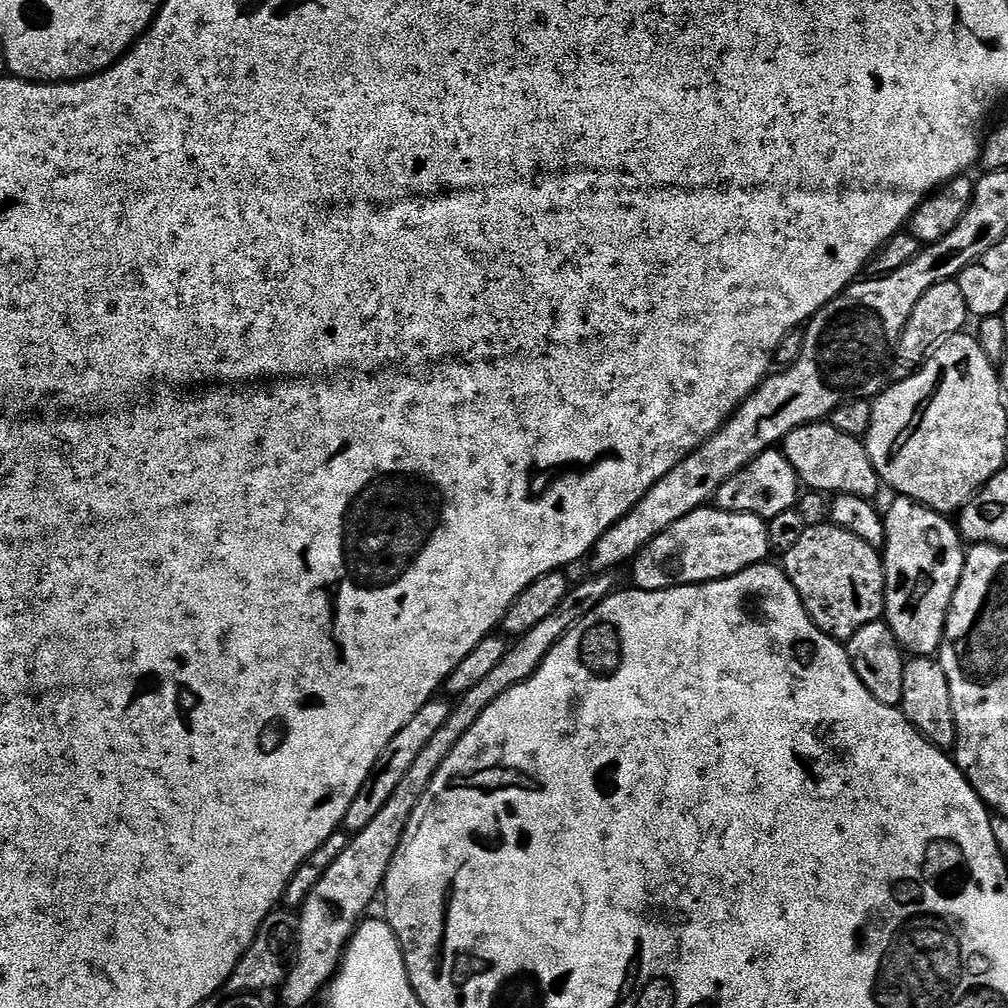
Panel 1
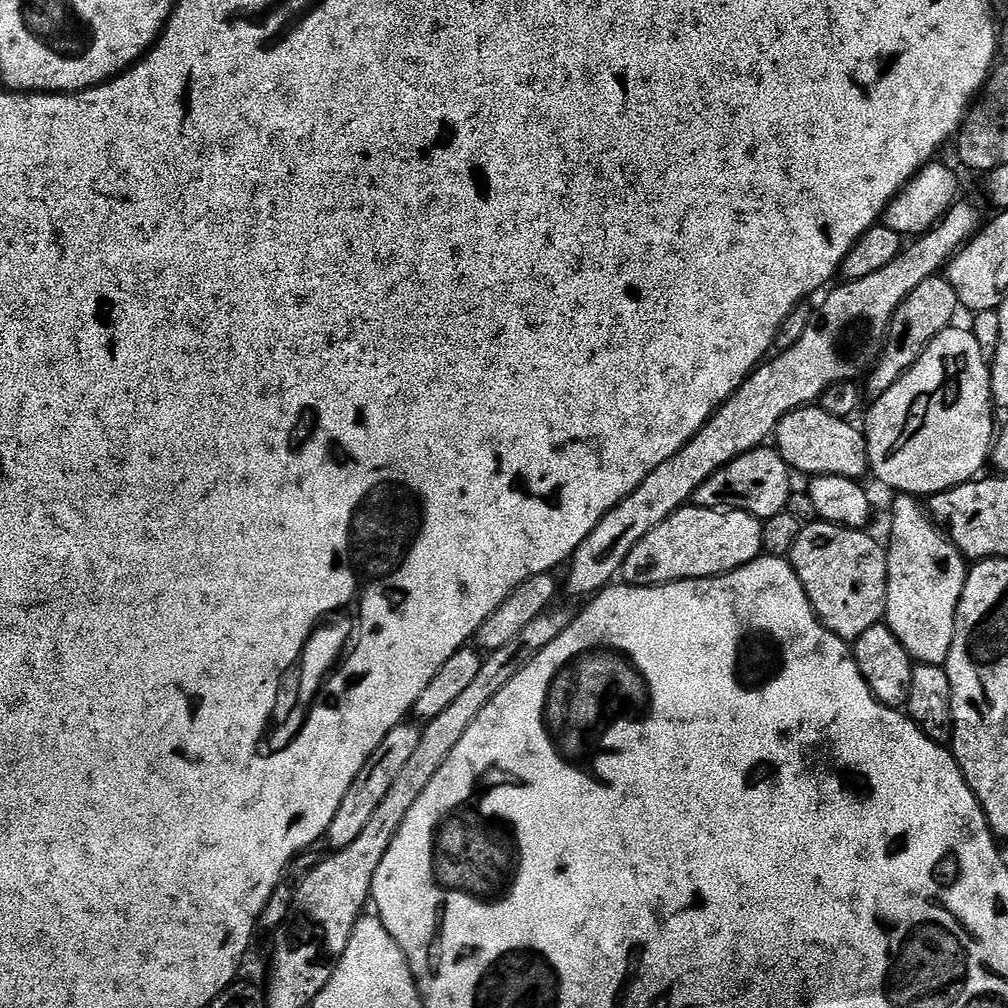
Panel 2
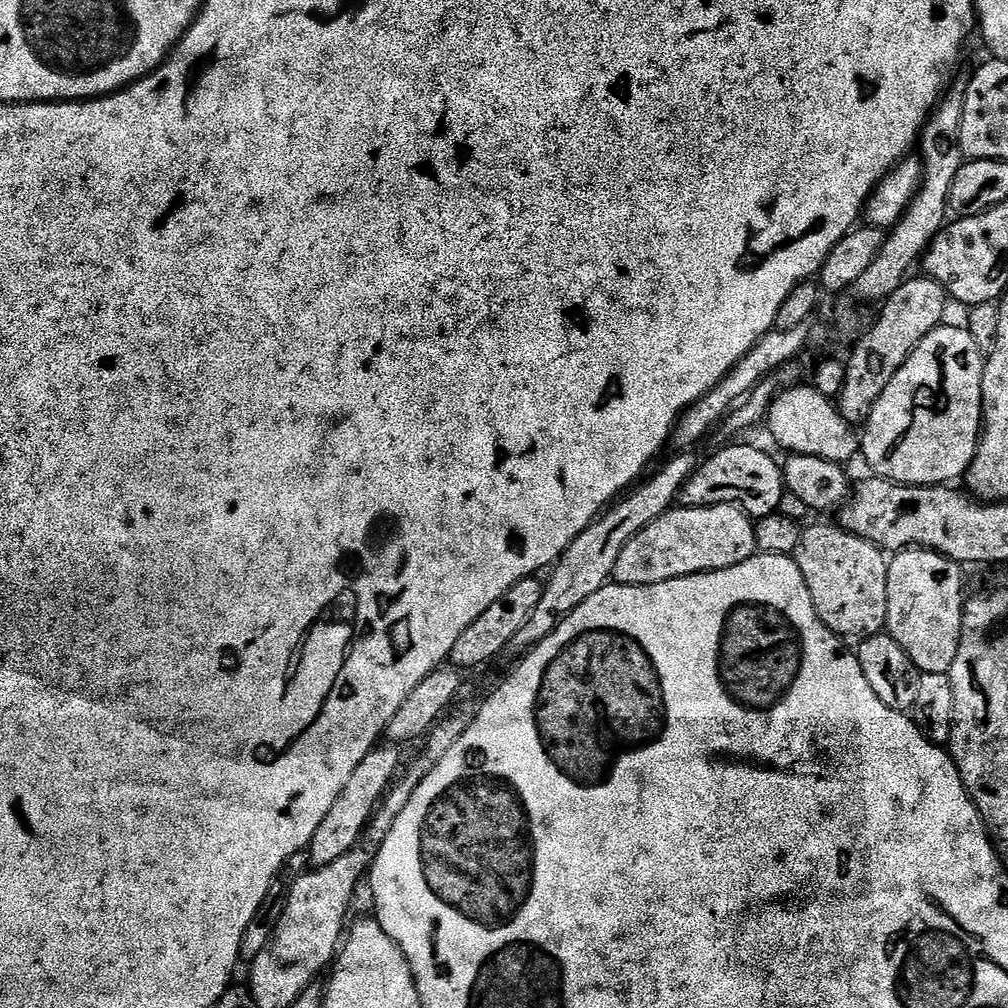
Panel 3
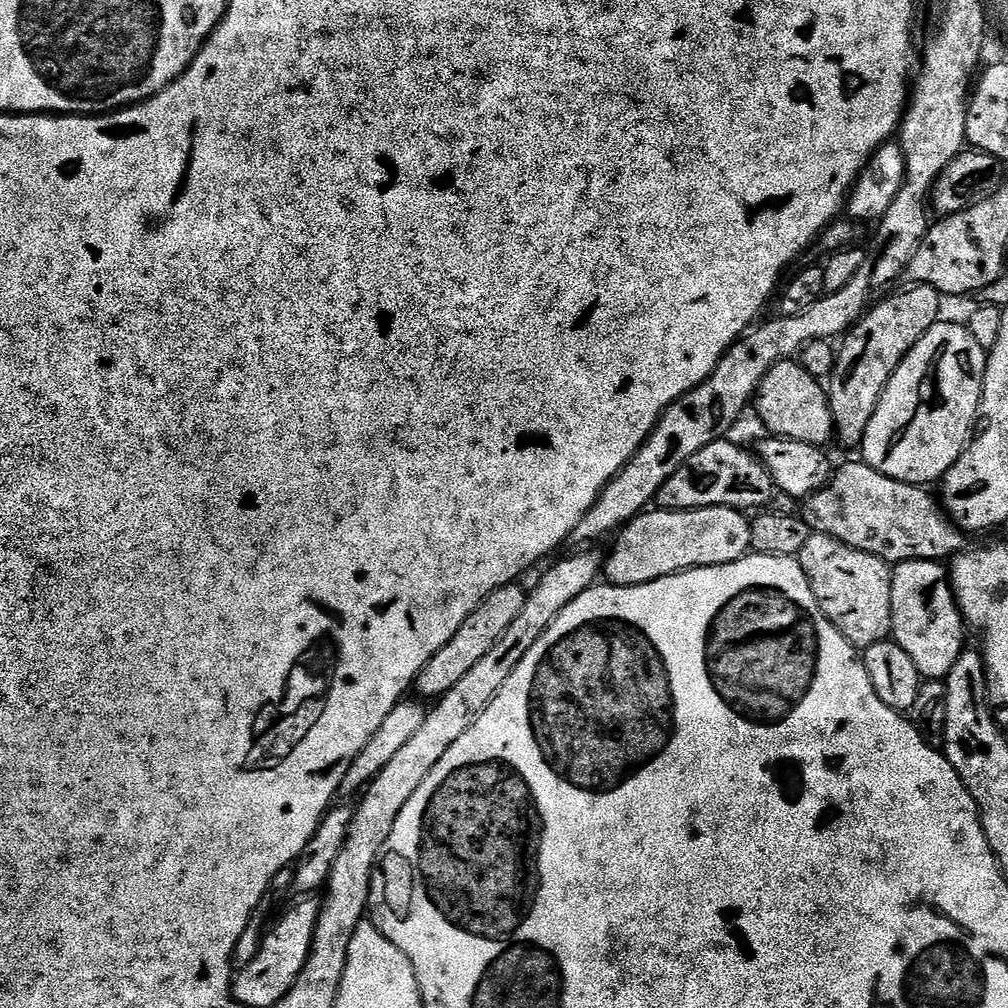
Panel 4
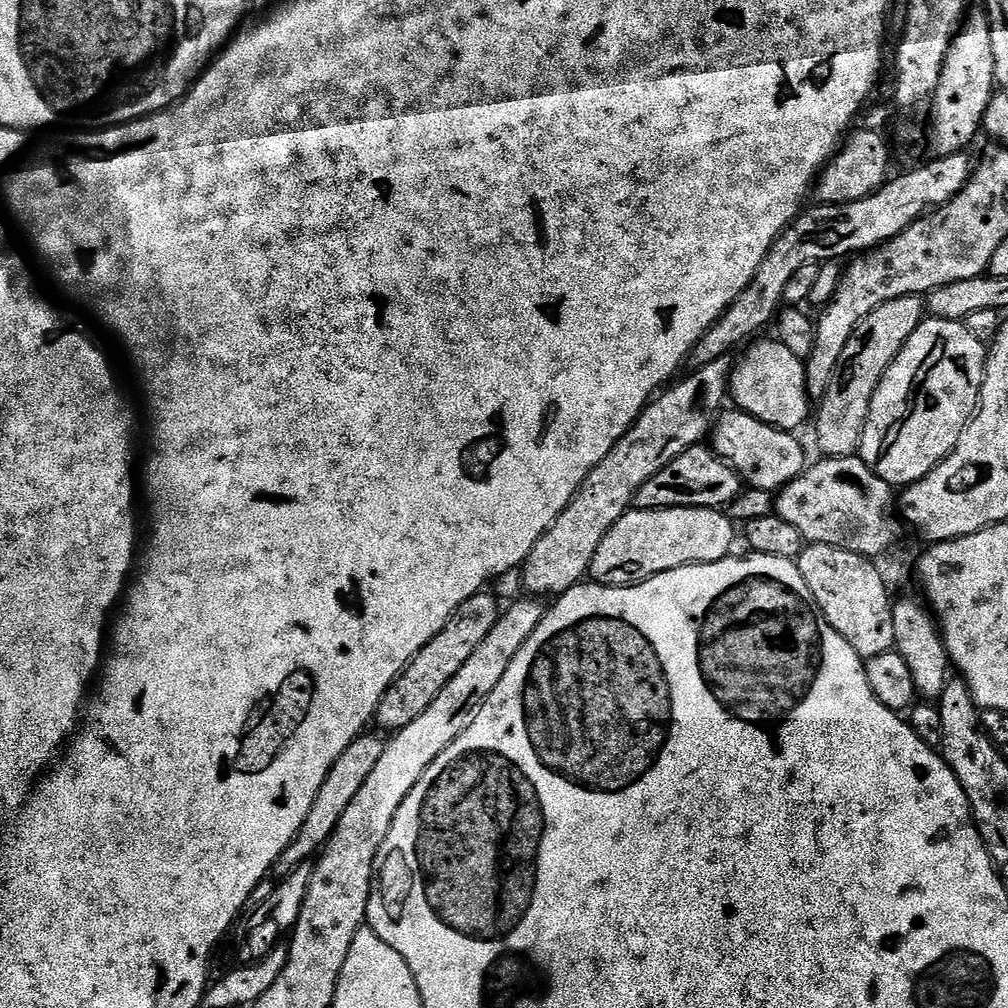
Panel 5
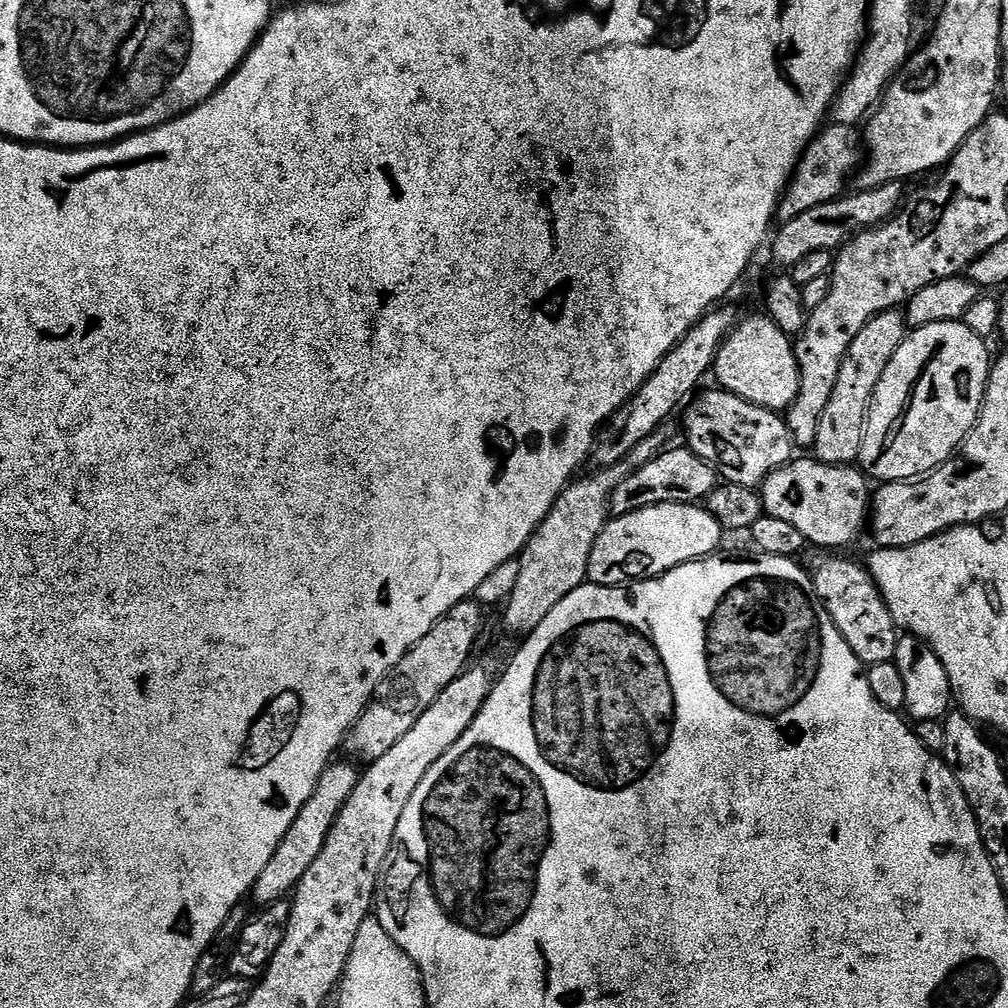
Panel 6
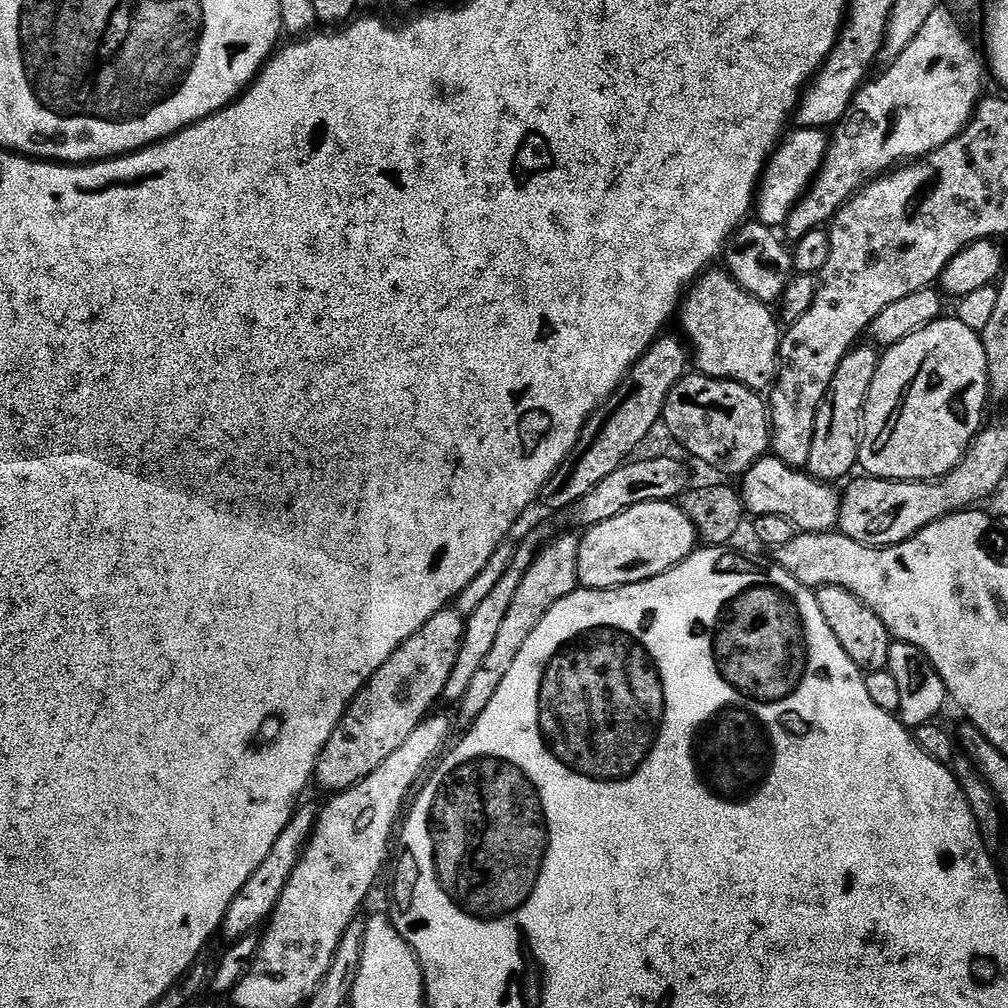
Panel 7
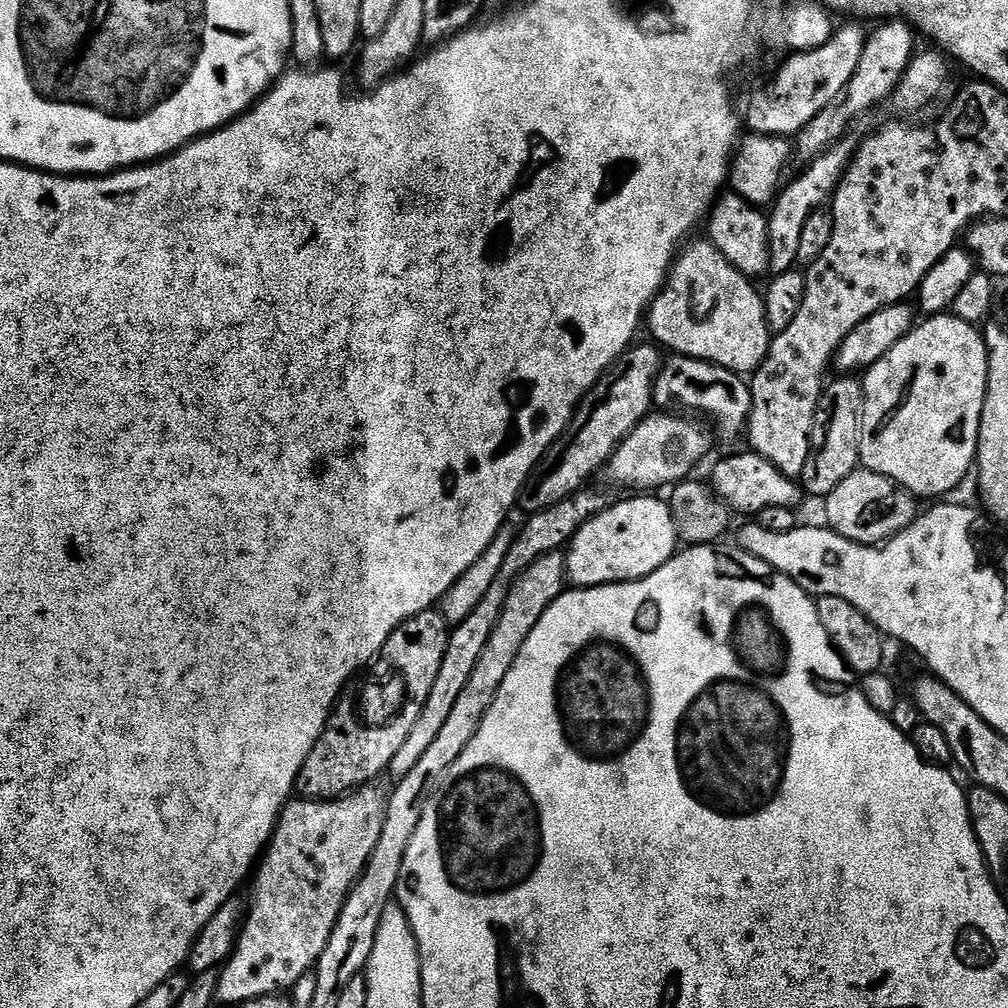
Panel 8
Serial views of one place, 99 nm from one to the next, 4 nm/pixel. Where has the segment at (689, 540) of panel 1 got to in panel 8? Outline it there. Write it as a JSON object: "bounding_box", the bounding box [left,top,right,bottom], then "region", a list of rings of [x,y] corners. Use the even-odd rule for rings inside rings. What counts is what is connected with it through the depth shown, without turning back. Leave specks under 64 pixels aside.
{"bounding_box":[566,494,678,589],"region":[[[636,494],[633,500],[624,500],[621,504],[613,503],[602,514],[598,514],[594,518],[590,518],[590,522],[586,522],[578,530],[578,534],[574,534],[572,543],[567,545],[566,548],[566,576],[569,581],[572,580],[577,589],[582,588],[597,588],[603,584],[625,584],[628,580],[641,580],[643,576],[650,575],[654,570],[658,570],[663,566],[671,556],[676,555],[678,551],[678,537],[676,535],[676,527],[674,526],[674,518],[672,517],[672,511],[668,509],[667,503],[663,499],[659,500],[659,495],[656,494]]]}

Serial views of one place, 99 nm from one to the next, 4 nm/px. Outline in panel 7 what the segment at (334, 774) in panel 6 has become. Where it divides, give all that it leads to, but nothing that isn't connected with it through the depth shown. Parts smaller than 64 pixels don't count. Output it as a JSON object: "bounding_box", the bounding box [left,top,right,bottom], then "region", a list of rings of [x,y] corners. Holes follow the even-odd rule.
{"bounding_box":[219,803,317,942],"region":[[[301,803],[292,813],[286,830],[282,830],[282,834],[278,834],[278,838],[274,842],[274,846],[270,846],[270,854],[266,854],[266,859],[258,865],[258,870],[254,870],[254,874],[250,874],[250,878],[246,878],[246,886],[242,886],[242,890],[238,890],[234,902],[226,910],[219,931],[221,937],[225,936],[225,941],[231,942],[243,936],[253,935],[272,915],[282,890],[286,890],[286,882],[290,882],[292,868],[300,859],[304,845],[307,844],[308,838],[312,834],[317,815],[317,805],[304,803]]]}

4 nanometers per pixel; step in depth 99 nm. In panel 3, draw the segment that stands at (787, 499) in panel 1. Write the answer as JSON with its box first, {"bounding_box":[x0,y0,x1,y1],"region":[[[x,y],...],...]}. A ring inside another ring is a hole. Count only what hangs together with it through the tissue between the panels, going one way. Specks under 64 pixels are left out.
{"bounding_box":[679,442,785,518],"region":[[[732,442],[729,444],[732,444],[729,446],[729,448],[720,448],[717,450],[716,453],[713,454],[712,457],[709,458],[709,460],[701,459],[699,463],[696,465],[696,473],[689,478],[689,480],[686,482],[686,486],[683,488],[682,491],[680,491],[680,499],[679,503],[683,505],[683,507],[686,508],[713,508],[714,506],[718,506],[719,504],[732,504],[736,508],[740,508],[742,511],[744,511],[747,516],[753,517],[753,518],[759,518],[762,516],[769,516],[771,512],[777,511],[779,509],[780,503],[782,502],[782,498],[785,494],[785,486],[784,486],[784,470],[783,467],[778,463],[776,464],[776,460],[774,457],[771,456],[768,452],[763,452],[760,448],[755,448],[752,444],[736,444],[740,442]]]}

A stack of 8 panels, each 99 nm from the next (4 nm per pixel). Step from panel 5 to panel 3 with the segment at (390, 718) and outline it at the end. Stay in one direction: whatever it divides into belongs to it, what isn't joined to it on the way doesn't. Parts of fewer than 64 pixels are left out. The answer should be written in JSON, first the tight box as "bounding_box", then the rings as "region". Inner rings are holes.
{"bounding_box":[451,578,543,670],"region":[[[535,578],[510,586],[510,590],[506,590],[506,594],[502,594],[502,598],[494,602],[494,606],[489,606],[471,626],[466,626],[462,638],[454,642],[451,663],[461,670],[469,670],[468,668],[480,668],[483,664],[498,659],[504,651],[507,653],[514,642],[514,634],[518,634],[518,630],[522,630],[522,626],[530,622],[534,610],[538,610],[538,601],[542,599],[543,589],[543,583]]]}

